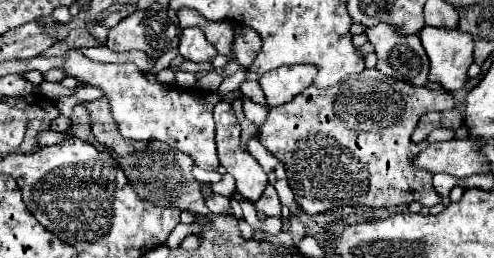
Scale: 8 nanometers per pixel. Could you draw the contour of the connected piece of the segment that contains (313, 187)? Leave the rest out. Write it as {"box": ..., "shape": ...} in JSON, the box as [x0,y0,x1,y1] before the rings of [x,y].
{"box":[261,69,453,215],"shape":[[[365,69],[363,73],[349,77],[337,87],[317,89],[310,86],[293,101],[271,107],[265,123],[261,125],[261,145],[283,163],[295,201],[303,211],[313,211],[313,215],[341,205],[367,205],[373,209],[389,209],[419,201],[423,207],[433,207],[441,201],[441,197],[433,191],[433,175],[425,171],[413,171],[413,167],[409,167],[409,159],[413,159],[413,155],[421,151],[421,145],[412,143],[411,133],[421,115],[447,109],[453,109],[453,97],[449,91],[409,87],[407,83],[391,79],[377,69]]]}

